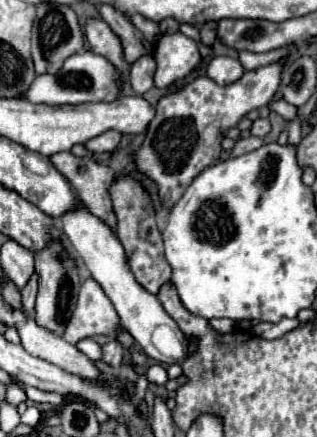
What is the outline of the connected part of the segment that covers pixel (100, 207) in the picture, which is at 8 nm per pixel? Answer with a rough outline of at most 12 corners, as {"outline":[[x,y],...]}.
{"outline":[[56,153],[50,161],[84,205],[114,227],[112,169],[92,157]]}

